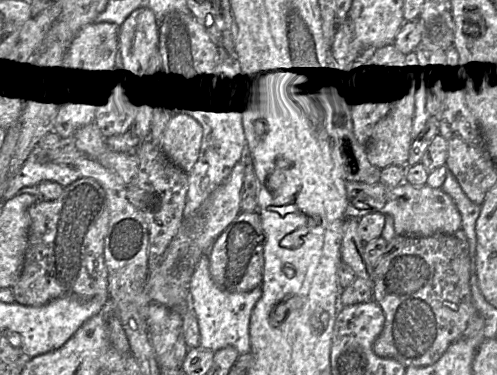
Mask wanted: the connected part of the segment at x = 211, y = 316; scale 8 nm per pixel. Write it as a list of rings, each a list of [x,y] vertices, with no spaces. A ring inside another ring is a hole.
[[[209,253],[204,254],[198,261],[190,281],[190,302],[198,322],[200,347],[215,352],[232,346],[240,355],[249,353],[251,313],[261,295],[261,286],[243,293],[226,292],[219,288],[210,273]]]

